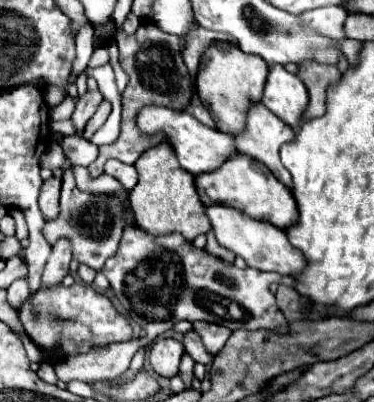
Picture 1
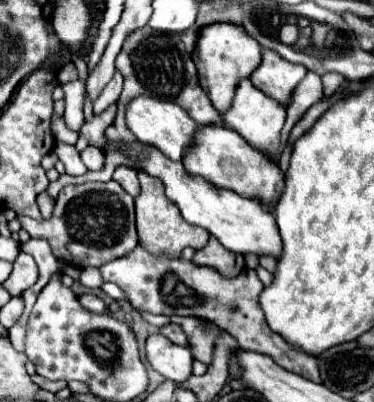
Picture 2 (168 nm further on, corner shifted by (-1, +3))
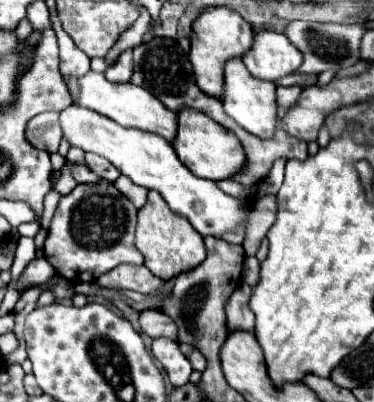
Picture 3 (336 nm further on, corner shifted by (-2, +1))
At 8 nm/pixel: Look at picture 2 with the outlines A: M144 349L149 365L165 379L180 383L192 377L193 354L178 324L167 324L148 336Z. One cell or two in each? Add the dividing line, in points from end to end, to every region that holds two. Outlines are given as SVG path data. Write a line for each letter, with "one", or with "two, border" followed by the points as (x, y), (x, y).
A: two, border (158, 333), (162, 333), (174, 343), (187, 346)

